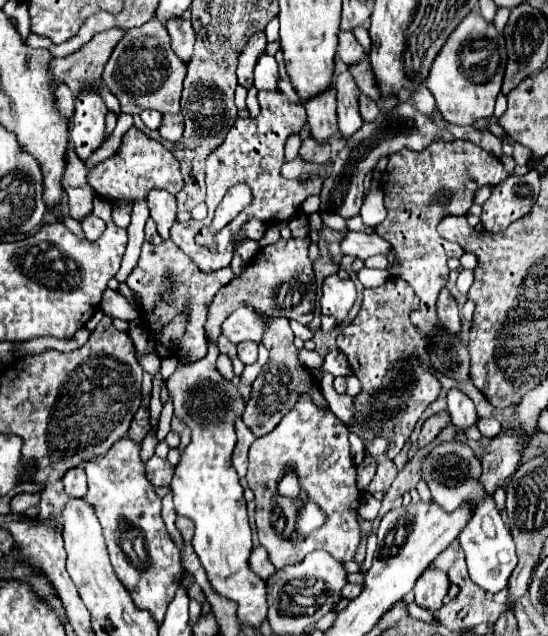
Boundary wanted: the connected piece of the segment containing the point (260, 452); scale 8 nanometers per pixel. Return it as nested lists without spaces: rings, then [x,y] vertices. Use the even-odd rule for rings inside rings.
[[[302,395],[296,407],[276,427],[276,431],[252,443],[246,481],[256,495],[256,529],[260,545],[266,547],[276,569],[300,563],[308,553],[316,549],[328,551],[338,561],[354,559],[354,551],[360,543],[356,515],[362,495],[356,489],[356,465],[350,459],[348,429],[334,413],[322,411],[310,401],[308,395]],[[284,469],[296,469],[302,491],[306,495],[312,495],[312,501],[326,513],[326,523],[310,537],[304,537],[300,541],[282,539],[272,525],[272,511],[276,507],[274,499],[278,495],[276,487],[284,475]]]

